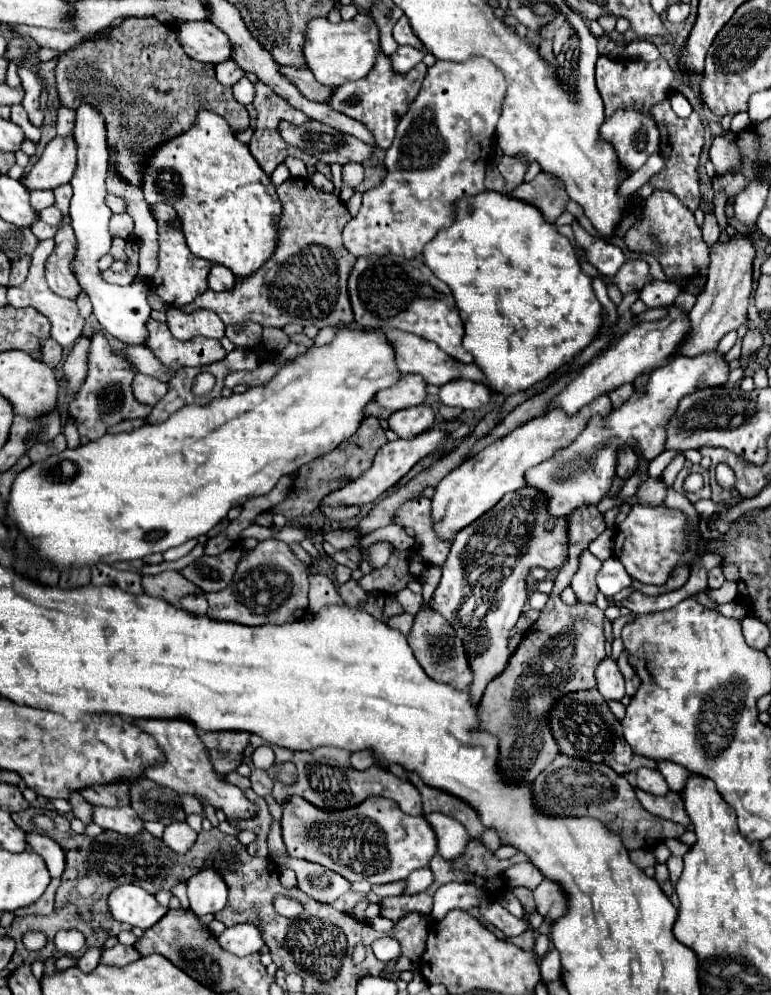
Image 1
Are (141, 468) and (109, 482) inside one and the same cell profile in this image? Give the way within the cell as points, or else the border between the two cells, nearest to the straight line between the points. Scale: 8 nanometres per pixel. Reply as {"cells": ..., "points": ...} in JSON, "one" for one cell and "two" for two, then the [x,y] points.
{"cells":"one","points":[[140,470]]}

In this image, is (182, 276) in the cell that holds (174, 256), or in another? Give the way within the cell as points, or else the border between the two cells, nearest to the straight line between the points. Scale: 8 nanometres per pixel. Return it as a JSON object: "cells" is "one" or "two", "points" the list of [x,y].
{"cells":"one","points":[[181,268]]}

